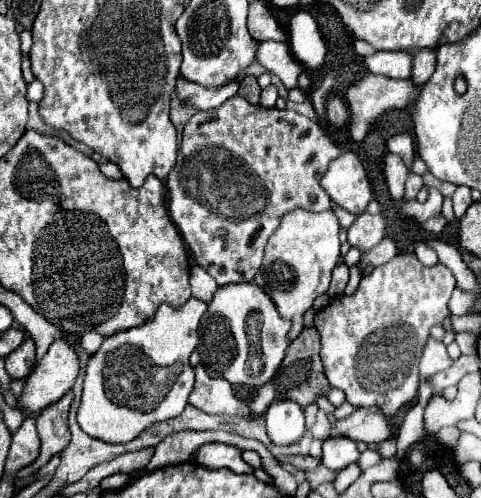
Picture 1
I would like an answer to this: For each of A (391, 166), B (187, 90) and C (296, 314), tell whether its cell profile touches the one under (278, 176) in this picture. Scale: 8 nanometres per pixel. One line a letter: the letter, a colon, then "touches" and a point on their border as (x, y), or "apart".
A: apart
B: touches (218, 106)
C: touches (278, 226)

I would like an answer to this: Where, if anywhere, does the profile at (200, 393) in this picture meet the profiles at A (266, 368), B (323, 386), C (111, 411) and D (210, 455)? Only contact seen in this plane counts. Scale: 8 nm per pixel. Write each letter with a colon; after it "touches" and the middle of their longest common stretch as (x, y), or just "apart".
A: touches (216, 377)
B: touches (251, 410)
C: touches (193, 384)
D: apart

